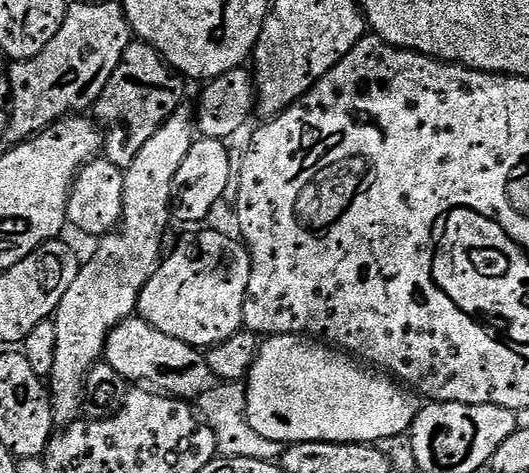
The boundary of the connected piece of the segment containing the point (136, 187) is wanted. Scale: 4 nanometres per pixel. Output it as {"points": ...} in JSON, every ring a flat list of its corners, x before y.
{"points":[[176,114,165,121,145,146,141,146,141,154,133,158,123,173,123,223,96,243,99,245,95,253,85,260,77,278,73,278,73,286,65,290,65,298,61,298,57,306,53,317,57,326,57,359,53,361,49,377,56,425,66,426,80,419,91,367,104,359,111,331,123,320,136,315,142,291,165,259,163,239,173,221,173,185,177,170,181,170,196,139,192,121,190,124,183,114]]}

